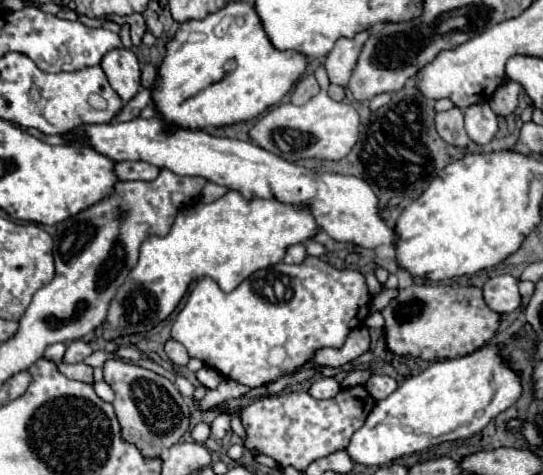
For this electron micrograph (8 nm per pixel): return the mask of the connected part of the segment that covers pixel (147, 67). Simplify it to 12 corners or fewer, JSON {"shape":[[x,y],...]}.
{"shape":[[145,63],[141,71],[141,85],[149,89],[155,83],[157,69]]}

